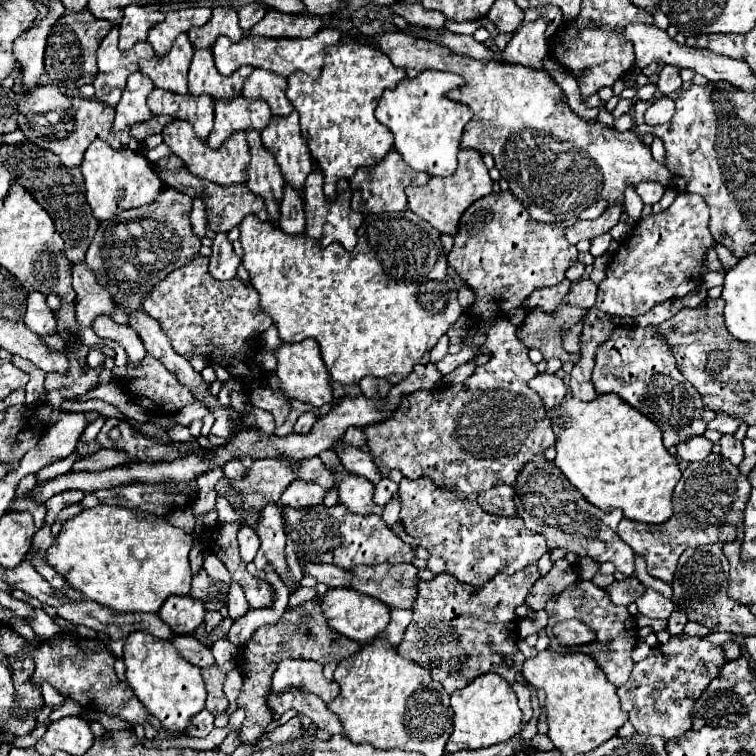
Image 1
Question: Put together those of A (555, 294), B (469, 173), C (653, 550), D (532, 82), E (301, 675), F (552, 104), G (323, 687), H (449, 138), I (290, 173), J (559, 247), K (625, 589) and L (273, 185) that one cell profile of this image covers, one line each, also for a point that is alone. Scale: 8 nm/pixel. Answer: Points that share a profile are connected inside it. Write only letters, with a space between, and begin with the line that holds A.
A
B
C
D F
E G
H
I
J
K
L

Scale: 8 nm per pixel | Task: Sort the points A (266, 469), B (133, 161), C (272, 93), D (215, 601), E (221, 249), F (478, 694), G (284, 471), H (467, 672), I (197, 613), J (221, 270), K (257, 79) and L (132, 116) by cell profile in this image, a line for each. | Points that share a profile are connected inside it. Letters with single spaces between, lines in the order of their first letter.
A G
B
C K
D
E J
F
H
I
L

